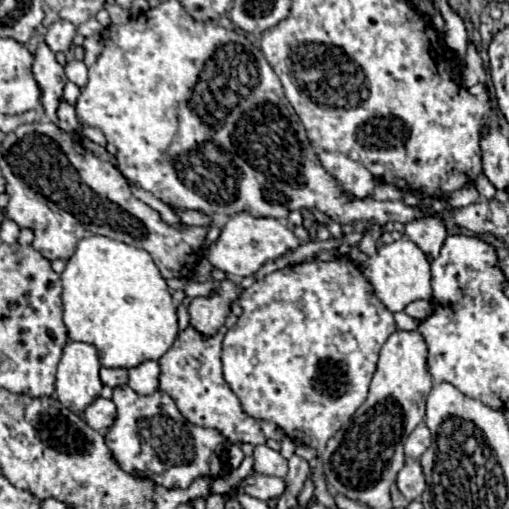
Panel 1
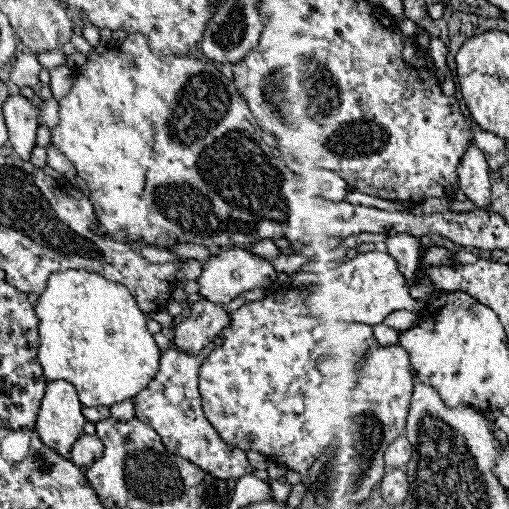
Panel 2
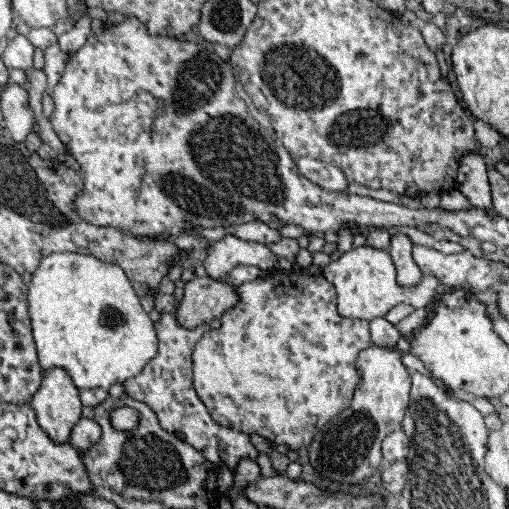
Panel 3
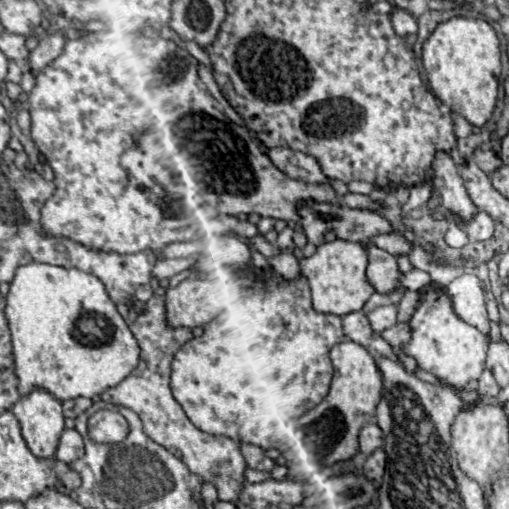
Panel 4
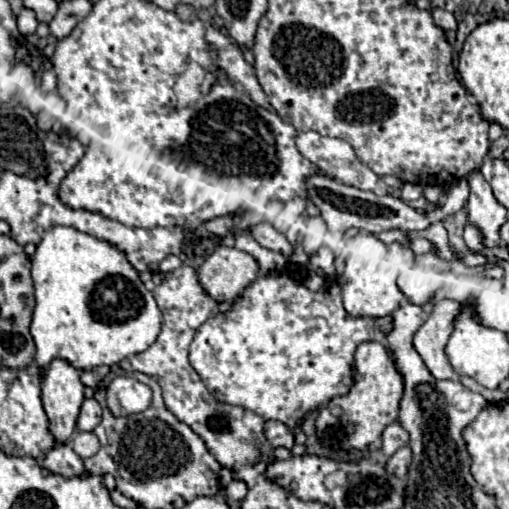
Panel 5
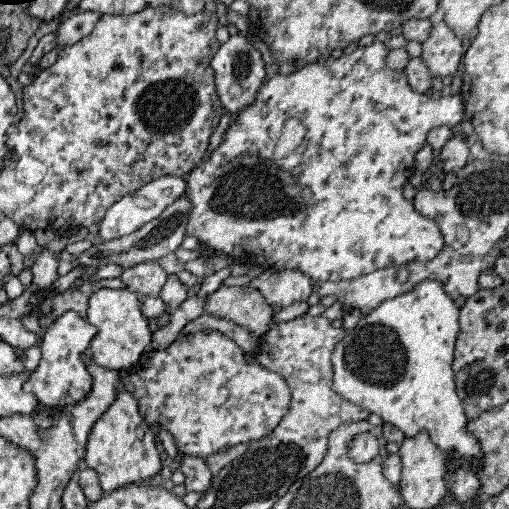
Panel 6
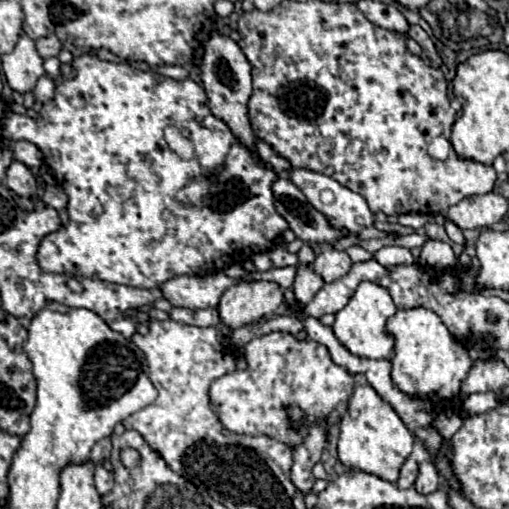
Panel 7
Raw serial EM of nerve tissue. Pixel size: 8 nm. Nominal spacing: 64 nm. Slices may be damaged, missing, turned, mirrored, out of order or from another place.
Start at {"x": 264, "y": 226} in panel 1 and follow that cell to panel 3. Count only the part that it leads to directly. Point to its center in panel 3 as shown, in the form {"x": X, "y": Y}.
{"x": 223, "y": 256}

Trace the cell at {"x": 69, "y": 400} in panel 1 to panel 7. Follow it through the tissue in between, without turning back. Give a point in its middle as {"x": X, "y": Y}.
{"x": 77, "y": 508}

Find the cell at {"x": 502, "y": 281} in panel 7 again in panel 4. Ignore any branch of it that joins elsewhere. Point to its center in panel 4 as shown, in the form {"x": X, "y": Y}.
{"x": 446, "y": 179}

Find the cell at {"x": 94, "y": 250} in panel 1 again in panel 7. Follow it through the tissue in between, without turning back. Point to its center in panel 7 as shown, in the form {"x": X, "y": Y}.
{"x": 89, "y": 377}

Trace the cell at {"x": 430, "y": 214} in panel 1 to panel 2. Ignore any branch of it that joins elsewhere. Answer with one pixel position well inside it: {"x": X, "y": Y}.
{"x": 406, "y": 248}

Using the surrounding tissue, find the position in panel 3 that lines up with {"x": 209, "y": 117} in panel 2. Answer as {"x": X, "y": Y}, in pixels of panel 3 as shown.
{"x": 204, "y": 96}

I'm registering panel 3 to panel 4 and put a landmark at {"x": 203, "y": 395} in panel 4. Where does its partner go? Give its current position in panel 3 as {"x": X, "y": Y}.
{"x": 221, "y": 390}

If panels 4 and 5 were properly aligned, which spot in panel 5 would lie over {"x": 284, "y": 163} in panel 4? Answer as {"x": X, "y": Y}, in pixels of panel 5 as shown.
{"x": 313, "y": 149}

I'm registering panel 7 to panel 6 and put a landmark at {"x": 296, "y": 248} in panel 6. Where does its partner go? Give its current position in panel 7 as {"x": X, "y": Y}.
{"x": 183, "y": 251}

